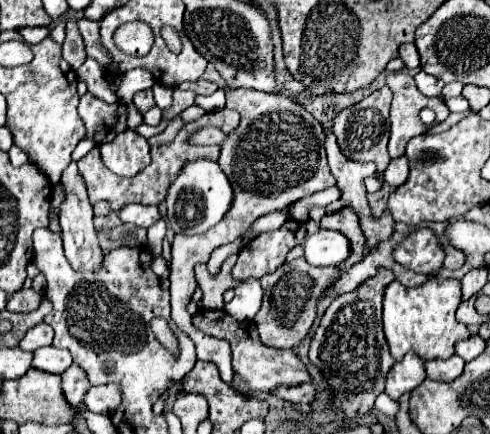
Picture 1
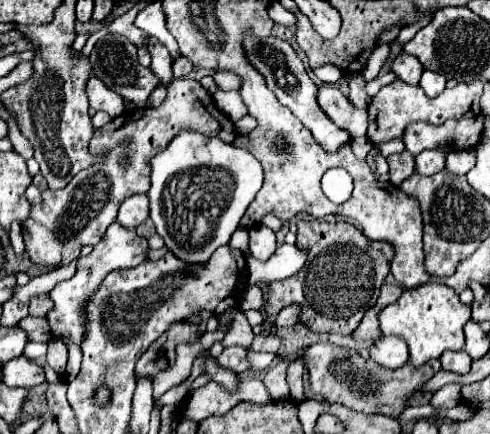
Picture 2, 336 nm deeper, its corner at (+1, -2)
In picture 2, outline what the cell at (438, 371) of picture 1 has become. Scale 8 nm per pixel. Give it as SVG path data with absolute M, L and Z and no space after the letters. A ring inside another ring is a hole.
M445 351L441 355L441 363L445 371L453 371L461 375L471 371L471 357L465 351Z

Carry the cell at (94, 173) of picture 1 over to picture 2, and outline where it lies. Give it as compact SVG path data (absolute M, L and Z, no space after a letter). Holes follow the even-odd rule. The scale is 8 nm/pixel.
M173 79L169 85L173 85L173 91L167 93L167 99L159 107L137 107L133 111L125 111L121 117L95 129L89 147L109 147L109 163L97 163L85 171L79 171L67 183L67 187L59 191L45 189L41 193L41 203L31 205L31 215L23 223L23 241L31 263L39 267L69 265L73 259L79 257L83 245L97 245L105 229L117 219L117 207L121 205L121 201L135 193L147 193L151 185L149 161L155 153L167 147L167 143L177 131L189 127L191 131L199 131L203 135L217 135L227 143L233 143L233 123L223 117L221 125L221 121L207 111L207 107L199 99L201 93L205 95L205 89L197 81ZM125 139L131 139L131 145L123 145L121 141ZM121 155L127 155L127 167L119 165Z

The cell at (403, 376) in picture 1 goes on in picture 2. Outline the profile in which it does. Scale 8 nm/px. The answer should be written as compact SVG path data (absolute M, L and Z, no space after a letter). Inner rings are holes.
M397 335L381 337L379 341L375 341L375 343L369 347L369 355L371 355L373 361L377 361L379 365L389 367L389 369L403 367L403 365L407 363L407 359L409 359L407 345L405 345L403 339L399 339Z

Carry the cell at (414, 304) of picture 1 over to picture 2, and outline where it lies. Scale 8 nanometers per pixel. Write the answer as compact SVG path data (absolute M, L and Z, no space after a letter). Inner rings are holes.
M423 283L407 289L397 303L387 305L379 313L379 329L383 335L399 335L409 347L409 361L421 367L429 359L439 359L443 351L463 349L463 325L471 319L471 305L463 305L459 295L441 283Z

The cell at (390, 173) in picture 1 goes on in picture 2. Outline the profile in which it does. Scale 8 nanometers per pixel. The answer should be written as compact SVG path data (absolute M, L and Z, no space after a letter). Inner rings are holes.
M439 149L423 151L417 155L417 169L415 171L419 175L435 175L445 169L445 157L447 157L447 153L439 151Z

